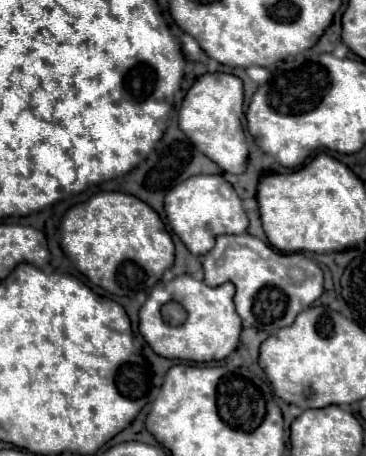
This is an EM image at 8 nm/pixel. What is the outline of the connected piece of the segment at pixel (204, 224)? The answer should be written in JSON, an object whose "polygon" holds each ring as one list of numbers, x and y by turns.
{"polygon":[[220,174,190,176,174,186,164,198,164,212,172,232,194,256,204,256,208,250,212,250,218,234,242,234,248,228,242,200]]}

